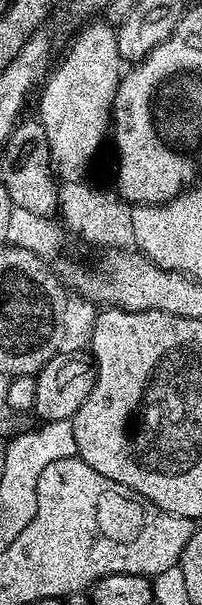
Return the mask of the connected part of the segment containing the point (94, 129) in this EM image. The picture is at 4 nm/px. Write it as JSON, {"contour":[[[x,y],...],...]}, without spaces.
{"contour":[[[92,20],[81,26],[84,27],[64,54],[64,63],[47,75],[40,94],[38,119],[45,128],[51,164],[64,182],[81,181],[100,145],[109,137],[112,101],[122,77],[115,29],[103,20]]]}

